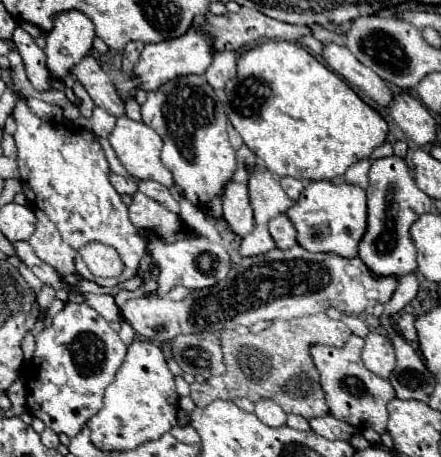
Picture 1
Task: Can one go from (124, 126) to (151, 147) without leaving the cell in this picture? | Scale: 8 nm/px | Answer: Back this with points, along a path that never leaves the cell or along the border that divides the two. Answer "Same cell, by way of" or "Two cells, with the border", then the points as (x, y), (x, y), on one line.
Same cell, by way of (142, 129)

